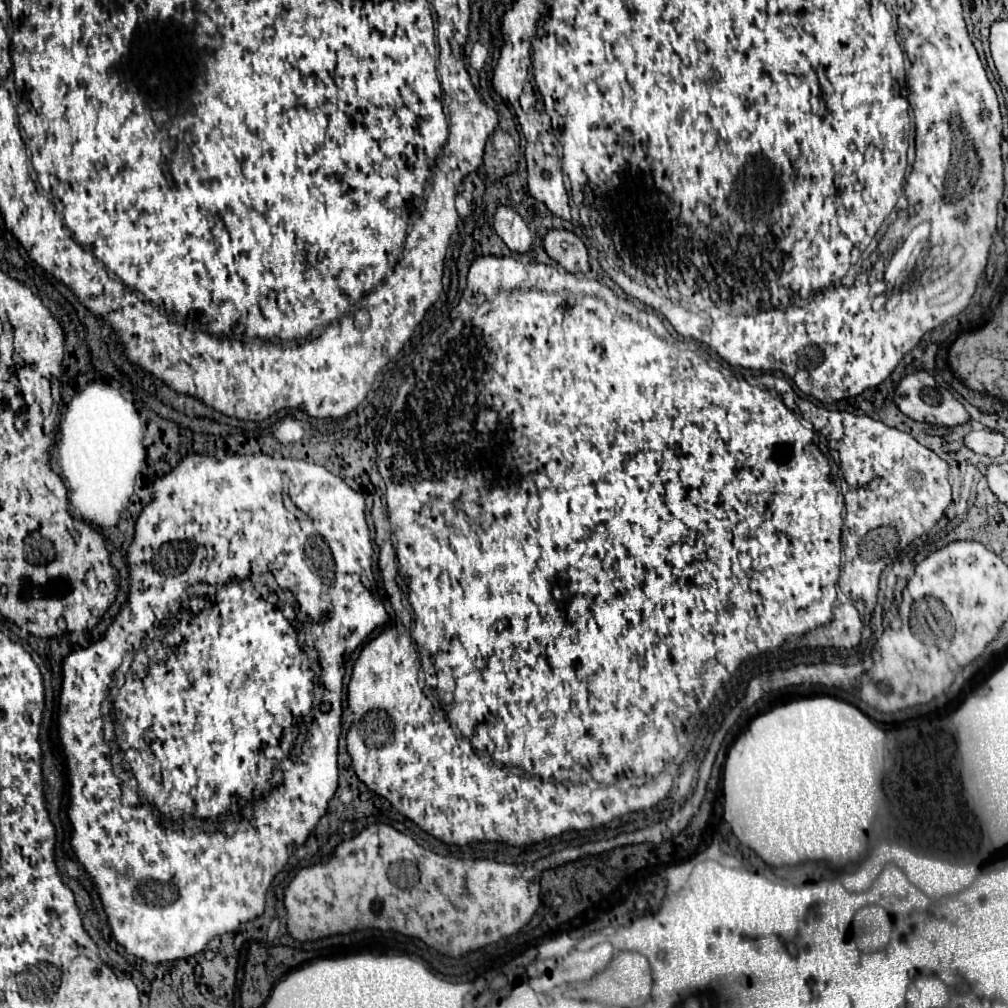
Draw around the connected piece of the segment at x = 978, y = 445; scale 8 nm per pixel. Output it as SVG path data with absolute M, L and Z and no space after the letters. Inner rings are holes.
M970 430L964 436L964 444L978 454L986 454L990 458L996 458L1002 454L1006 438L996 430Z

